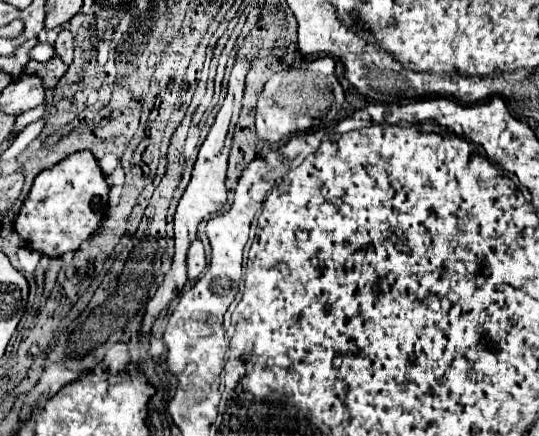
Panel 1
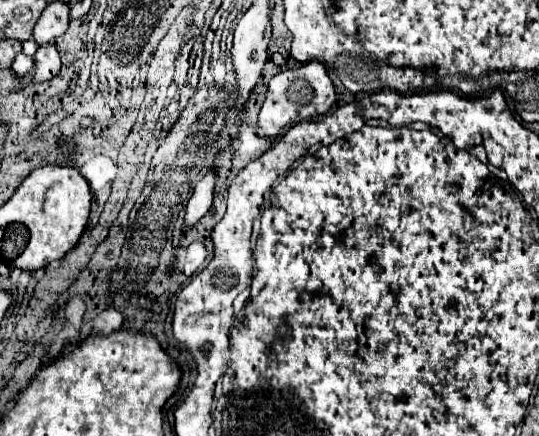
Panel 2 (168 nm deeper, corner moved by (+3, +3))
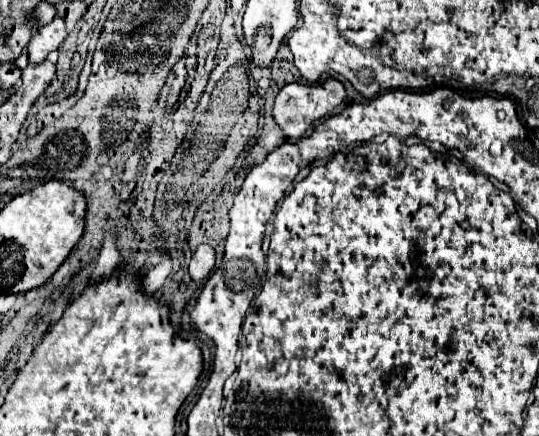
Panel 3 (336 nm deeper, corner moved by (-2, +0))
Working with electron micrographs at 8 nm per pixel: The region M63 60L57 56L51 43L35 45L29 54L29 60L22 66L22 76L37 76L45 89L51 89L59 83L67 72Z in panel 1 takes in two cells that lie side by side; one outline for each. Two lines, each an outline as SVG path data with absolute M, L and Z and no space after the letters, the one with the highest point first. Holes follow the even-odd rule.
M38 42L38 45L35 45L35 47L31 49L29 60L36 61L38 64L44 64L45 62L49 61L49 59L52 59L54 55L55 52L51 43L47 42L42 44Z
M55 54L52 59L44 64L28 60L22 66L22 76L37 76L45 89L51 89L59 83L63 74L67 72L67 68L68 66L65 66L63 60Z

